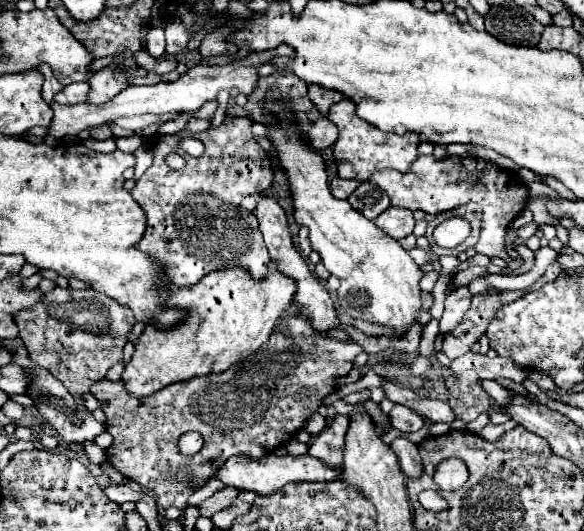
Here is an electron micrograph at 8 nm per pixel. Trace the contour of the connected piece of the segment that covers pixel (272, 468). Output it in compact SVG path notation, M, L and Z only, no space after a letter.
M270 453L270 455L264 455L262 459L256 459L256 461L246 459L246 457L230 457L224 463L224 467L216 473L216 477L220 481L224 481L226 485L232 485L232 487L238 487L244 491L254 491L258 495L274 495L274 491L278 491L282 485L292 483L292 481L308 481L308 483L330 483L334 479L340 481L342 469L326 467L326 463L310 457L308 453L300 455L300 457L294 457L290 453L286 453L286 455Z

